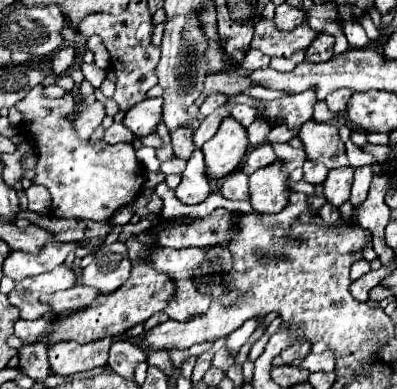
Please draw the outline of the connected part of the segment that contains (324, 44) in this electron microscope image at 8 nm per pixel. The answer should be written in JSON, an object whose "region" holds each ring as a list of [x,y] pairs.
{"region":[[[329,34],[317,36],[317,40],[307,48],[305,60],[309,60],[309,62],[327,62],[329,58],[333,58],[333,44],[335,44],[333,36],[329,36]]]}

